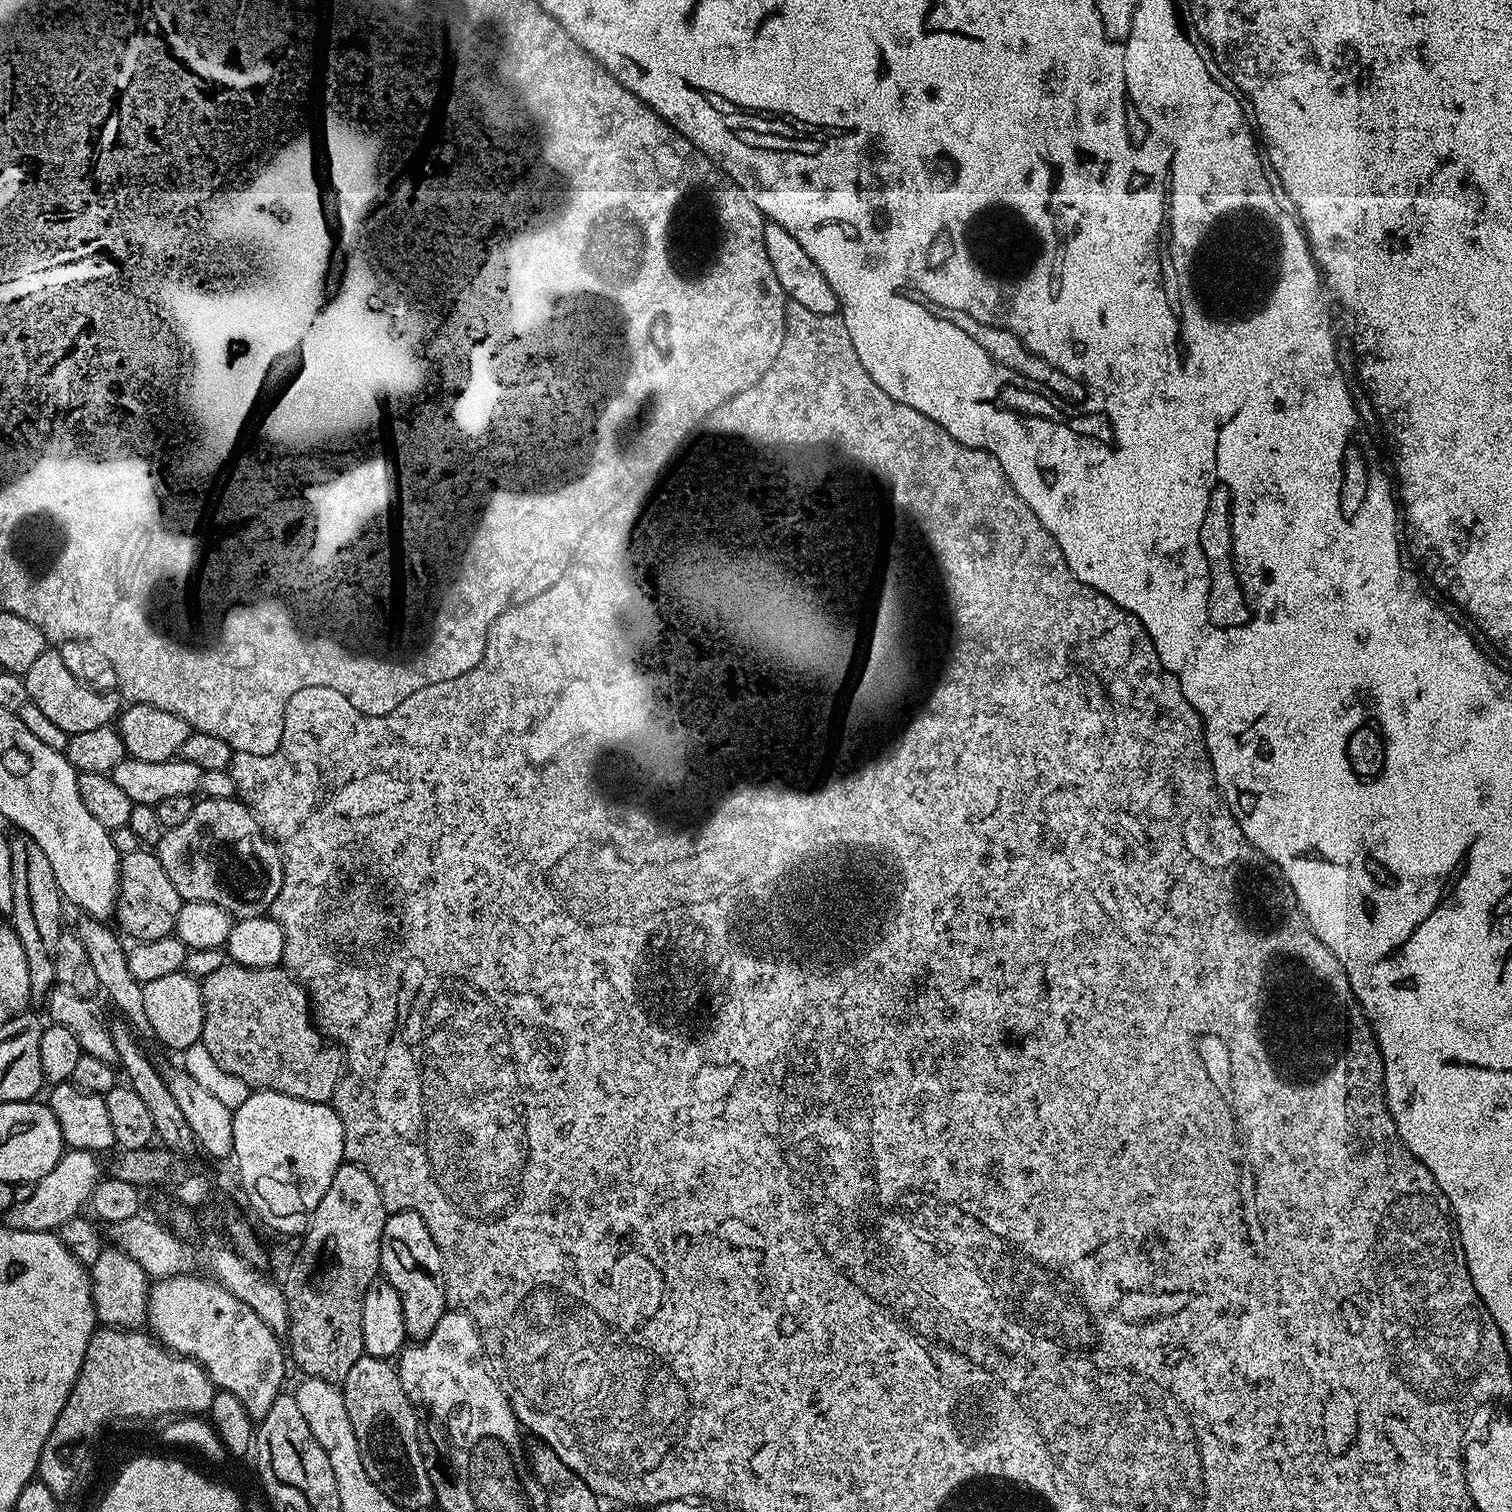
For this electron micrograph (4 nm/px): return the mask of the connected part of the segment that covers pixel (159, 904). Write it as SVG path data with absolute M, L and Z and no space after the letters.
M141 850L121 856L120 890L116 894L114 920L120 923L119 931L125 937L133 936L131 939L139 942L173 935L181 903L178 890L174 890L174 882L170 882L155 851Z

